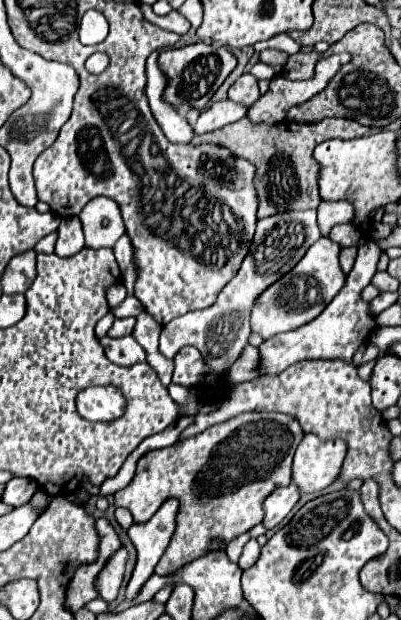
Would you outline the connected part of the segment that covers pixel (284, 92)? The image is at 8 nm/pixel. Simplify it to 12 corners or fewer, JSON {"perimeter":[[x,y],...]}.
{"perimeter":[[345,53],[322,58],[306,82],[274,76],[246,112],[252,124],[278,124],[286,110],[318,94]]}

